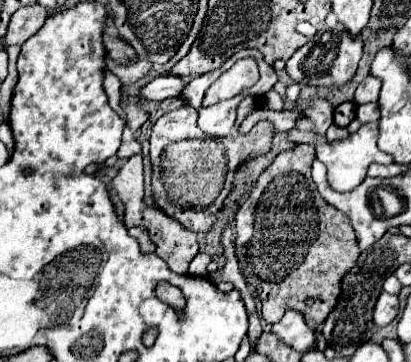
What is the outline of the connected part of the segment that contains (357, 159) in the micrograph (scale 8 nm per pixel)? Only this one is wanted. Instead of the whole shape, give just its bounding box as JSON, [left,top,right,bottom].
[287,122,393,192]

